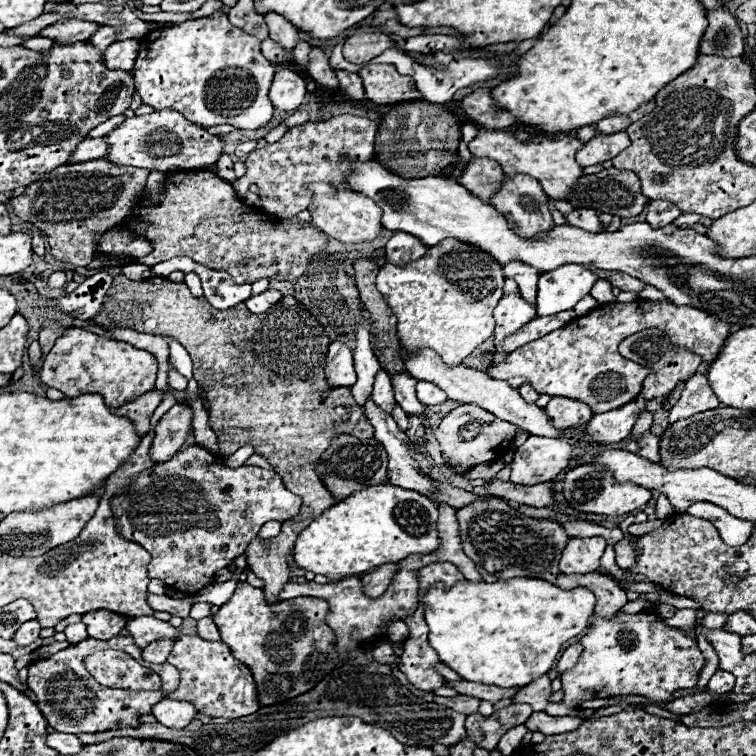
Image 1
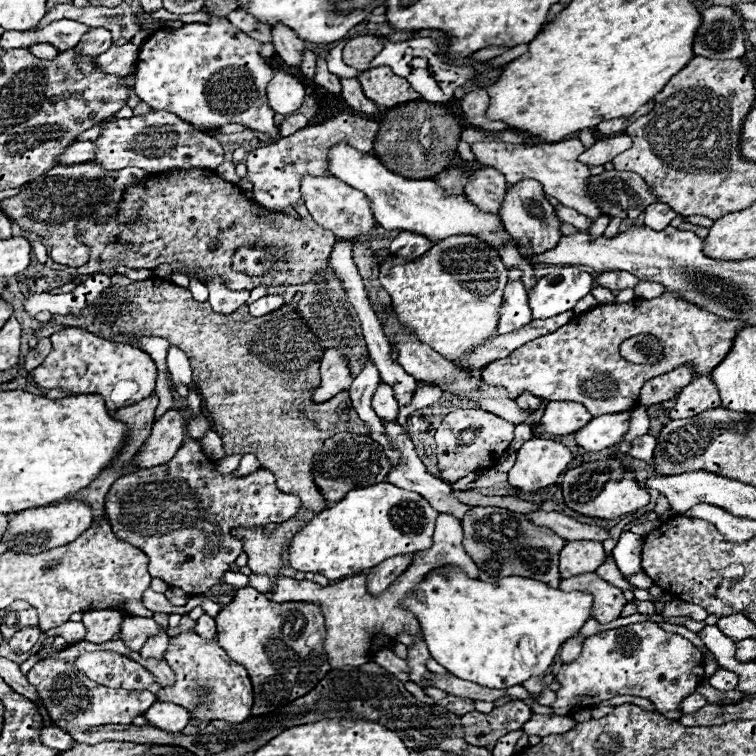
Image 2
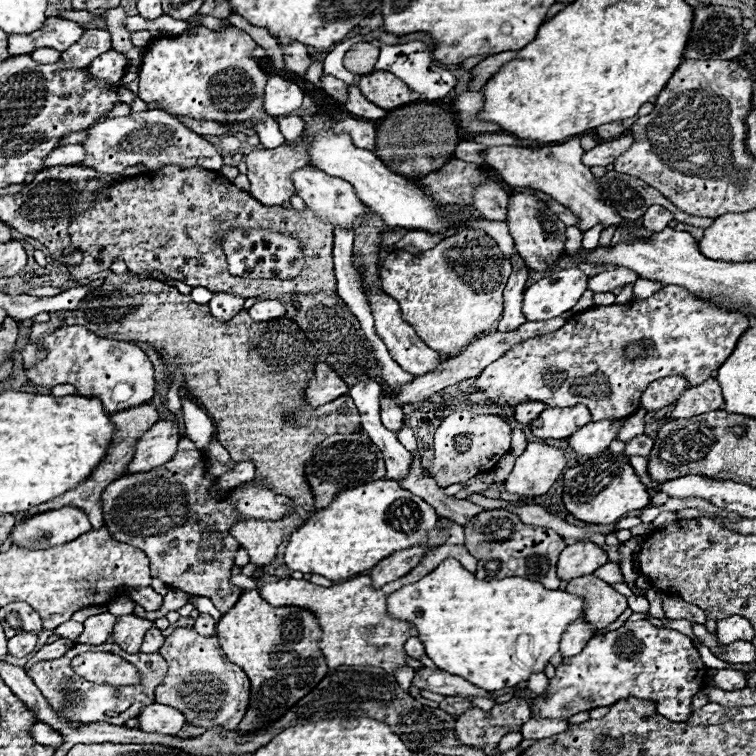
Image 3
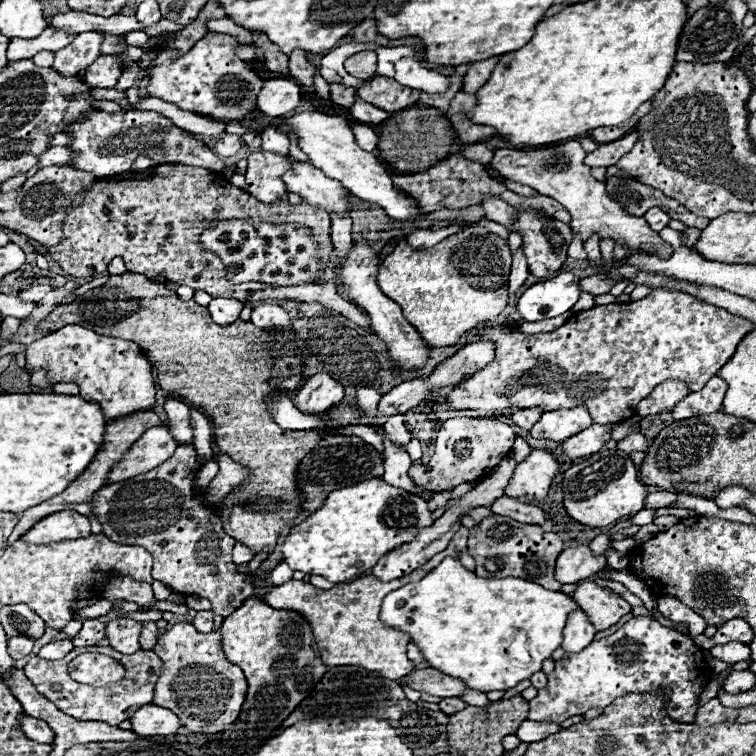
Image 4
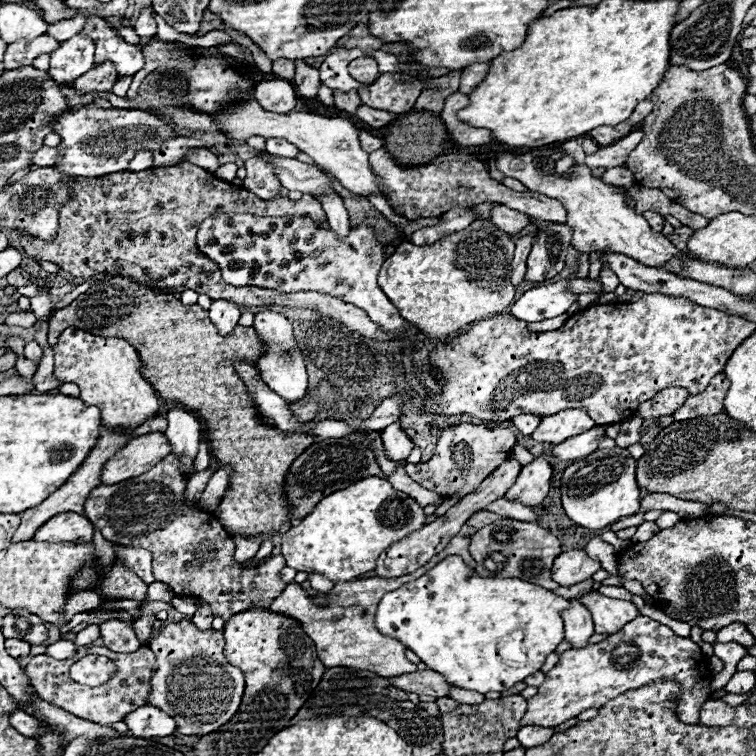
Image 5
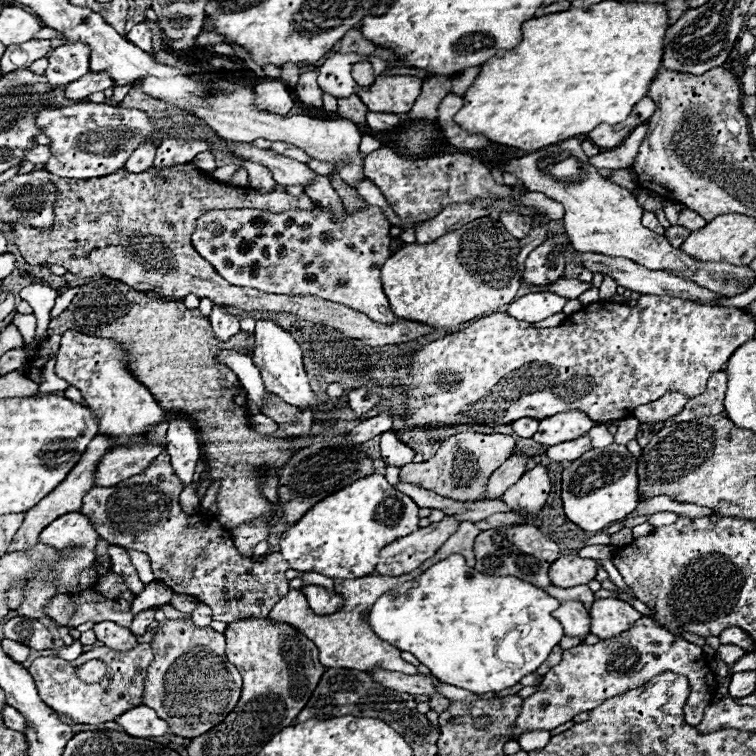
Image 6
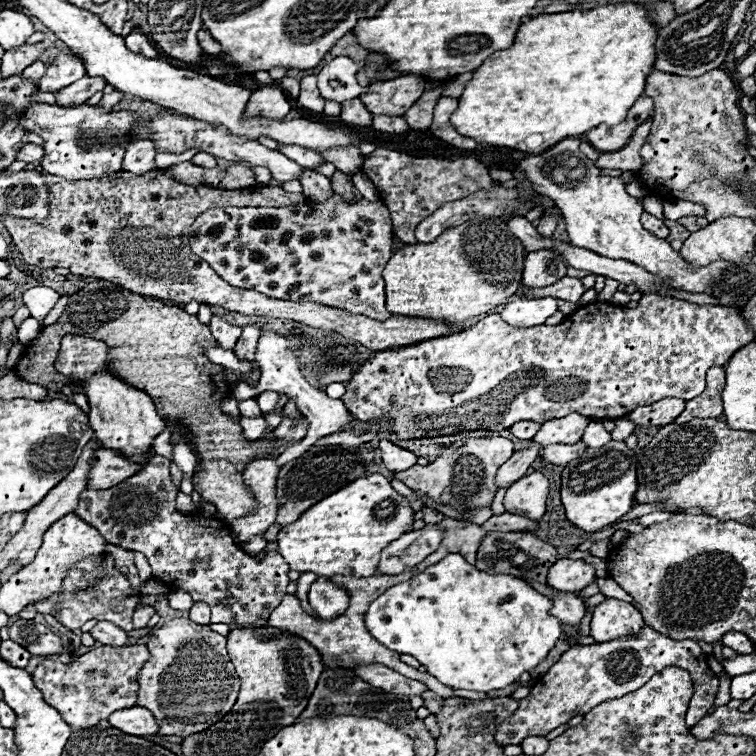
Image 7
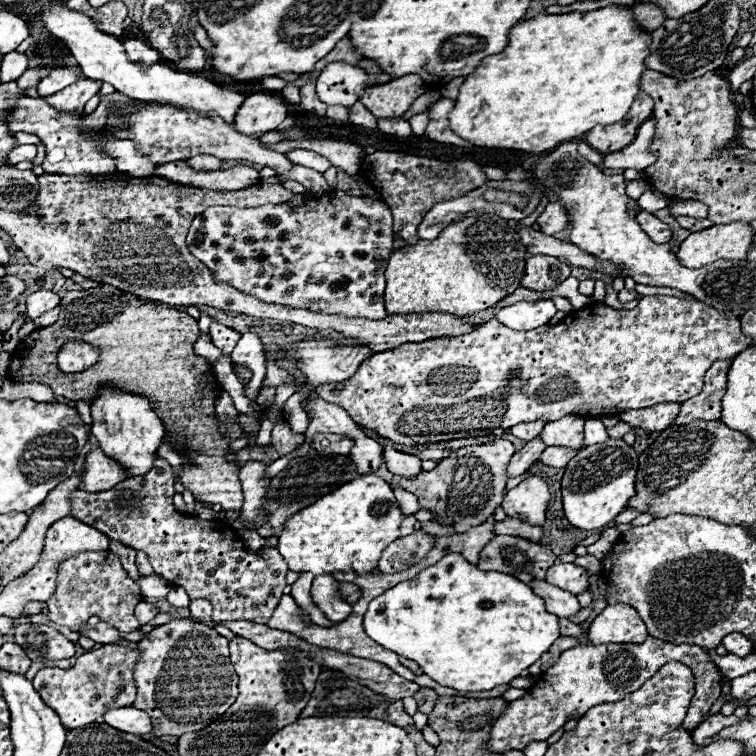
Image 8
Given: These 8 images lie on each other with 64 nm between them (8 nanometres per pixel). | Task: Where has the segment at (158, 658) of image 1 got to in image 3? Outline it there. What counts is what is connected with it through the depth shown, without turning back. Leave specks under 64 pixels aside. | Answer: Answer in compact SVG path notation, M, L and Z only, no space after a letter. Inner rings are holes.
M156 626L150 628L144 636L144 642L142 642L142 652L146 654L156 654L160 650L160 646L164 644L164 634L162 630L158 630Z

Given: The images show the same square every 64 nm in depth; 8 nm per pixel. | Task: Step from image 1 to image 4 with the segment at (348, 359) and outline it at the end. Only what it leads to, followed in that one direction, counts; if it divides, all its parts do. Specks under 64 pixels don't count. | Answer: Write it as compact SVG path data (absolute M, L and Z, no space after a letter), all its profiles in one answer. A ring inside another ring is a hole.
M316 374L298 390L294 396L294 406L302 414L320 414L326 408L332 408L344 398L344 388L328 374Z

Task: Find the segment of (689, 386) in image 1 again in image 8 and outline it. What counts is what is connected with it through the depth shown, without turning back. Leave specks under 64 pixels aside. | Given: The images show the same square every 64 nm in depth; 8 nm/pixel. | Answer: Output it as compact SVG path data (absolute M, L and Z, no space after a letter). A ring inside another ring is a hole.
M718 360L712 364L712 368L704 376L702 392L680 404L680 414L674 420L676 426L684 426L694 420L720 420L728 368L730 360Z

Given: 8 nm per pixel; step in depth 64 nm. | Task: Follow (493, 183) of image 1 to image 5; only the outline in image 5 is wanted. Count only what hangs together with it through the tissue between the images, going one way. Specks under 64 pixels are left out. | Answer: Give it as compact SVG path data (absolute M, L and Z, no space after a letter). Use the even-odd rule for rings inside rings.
M498 204L492 210L490 222L494 222L500 230L506 230L510 236L514 236L530 224L530 218L518 210L510 210L504 204Z

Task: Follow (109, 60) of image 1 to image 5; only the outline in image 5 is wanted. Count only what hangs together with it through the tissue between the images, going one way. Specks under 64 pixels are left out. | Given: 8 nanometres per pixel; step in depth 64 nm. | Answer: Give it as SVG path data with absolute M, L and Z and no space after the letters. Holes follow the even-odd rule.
M104 62L100 66L94 66L86 76L80 76L70 84L78 94L92 94L92 92L108 92L116 84L118 76L110 62Z

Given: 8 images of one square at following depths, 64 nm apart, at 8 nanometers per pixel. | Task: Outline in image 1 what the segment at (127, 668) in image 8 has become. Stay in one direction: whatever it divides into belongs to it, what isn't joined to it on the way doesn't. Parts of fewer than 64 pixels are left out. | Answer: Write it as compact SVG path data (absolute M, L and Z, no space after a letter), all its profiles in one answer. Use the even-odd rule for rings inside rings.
M114 636L110 640L94 640L94 638L86 638L78 644L72 644L60 652L56 652L50 658L44 660L36 660L30 670L28 670L28 688L32 692L32 696L38 702L38 708L42 710L42 714L46 716L48 724L58 730L58 732L66 732L66 734L82 734L82 732L106 732L118 726L132 726L136 728L138 716L142 714L150 714L152 706L162 700L162 692L126 692L126 690L112 690L106 686L96 684L96 680L86 672L82 660L88 654L94 654L96 650L124 650L126 654L130 654L134 660L138 660L142 666L158 672L158 676L162 678L162 690L170 692L178 688L178 680L180 674L172 664L144 664L142 660L142 650L134 648L132 638L130 636Z

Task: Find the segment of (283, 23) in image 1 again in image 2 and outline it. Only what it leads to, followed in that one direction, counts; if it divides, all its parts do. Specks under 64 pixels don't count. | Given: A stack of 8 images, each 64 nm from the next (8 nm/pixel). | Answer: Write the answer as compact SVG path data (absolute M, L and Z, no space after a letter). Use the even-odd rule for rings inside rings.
M282 24L272 28L272 38L274 38L274 48L276 48L278 56L282 58L282 62L286 66L298 68L302 64L302 52L304 52L306 44L302 40L298 40L298 36Z

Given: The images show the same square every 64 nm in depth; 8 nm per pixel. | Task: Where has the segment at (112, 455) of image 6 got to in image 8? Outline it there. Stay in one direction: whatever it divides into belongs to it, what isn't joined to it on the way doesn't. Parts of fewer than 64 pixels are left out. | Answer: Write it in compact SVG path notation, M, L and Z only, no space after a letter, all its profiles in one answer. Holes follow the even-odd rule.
M96 448L86 456L82 468L82 482L78 488L84 492L104 492L114 488L124 478L126 472L120 468L120 464L116 464L114 460L104 456L100 448Z

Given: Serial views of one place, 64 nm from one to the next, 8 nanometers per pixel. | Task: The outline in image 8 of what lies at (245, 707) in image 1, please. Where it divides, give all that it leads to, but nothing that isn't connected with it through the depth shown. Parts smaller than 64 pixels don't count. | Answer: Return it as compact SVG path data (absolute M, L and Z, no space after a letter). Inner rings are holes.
M188 618L170 620L168 624L156 626L150 634L138 640L136 648L140 658L134 666L134 682L136 682L136 700L134 708L142 708L150 712L152 718L152 734L154 736L182 736L186 732L198 732L220 718L238 696L238 676L230 662L228 652L230 640L220 636L214 628L192 622Z

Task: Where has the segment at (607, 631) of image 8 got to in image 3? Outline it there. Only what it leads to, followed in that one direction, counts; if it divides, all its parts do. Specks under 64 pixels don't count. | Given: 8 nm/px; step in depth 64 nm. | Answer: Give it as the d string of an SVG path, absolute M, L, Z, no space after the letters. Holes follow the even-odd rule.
M592 574L570 580L566 592L576 594L584 600L584 618L596 628L606 628L628 608L626 596L618 594L614 588Z

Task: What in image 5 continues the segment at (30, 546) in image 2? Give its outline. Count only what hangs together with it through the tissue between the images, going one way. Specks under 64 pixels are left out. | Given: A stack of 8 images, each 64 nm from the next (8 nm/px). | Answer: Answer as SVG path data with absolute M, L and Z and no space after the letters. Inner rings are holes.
M64 512L50 518L32 540L36 542L72 542L72 544L88 544L92 542L94 526L92 522L76 512Z

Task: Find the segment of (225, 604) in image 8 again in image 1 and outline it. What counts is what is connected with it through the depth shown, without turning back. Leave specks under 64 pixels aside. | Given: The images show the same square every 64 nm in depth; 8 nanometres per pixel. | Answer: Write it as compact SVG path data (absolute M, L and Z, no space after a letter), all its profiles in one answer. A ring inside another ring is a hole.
M196 444L180 450L172 460L140 472L136 480L126 488L126 492L116 494L110 500L116 530L120 536L140 544L150 552L150 578L158 578L168 586L188 594L196 594L204 586L212 584L220 568L226 568L236 556L244 554L248 542L258 534L262 524L270 520L290 520L290 516L300 512L300 506L302 500L282 486L282 480L276 472L258 466L226 468L214 454Z

